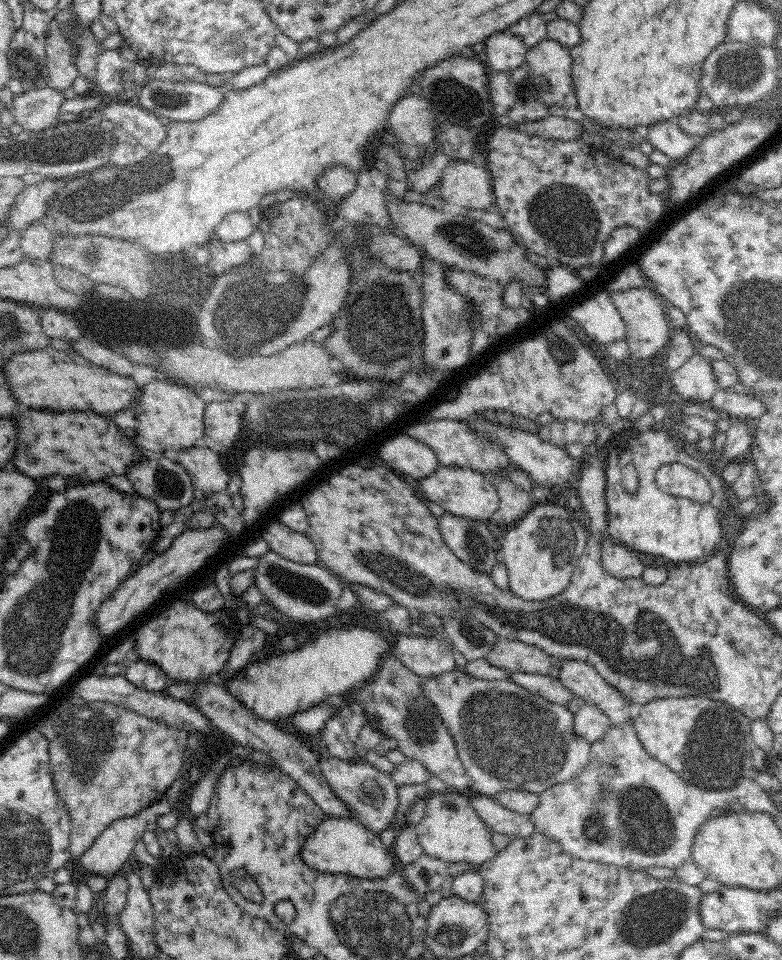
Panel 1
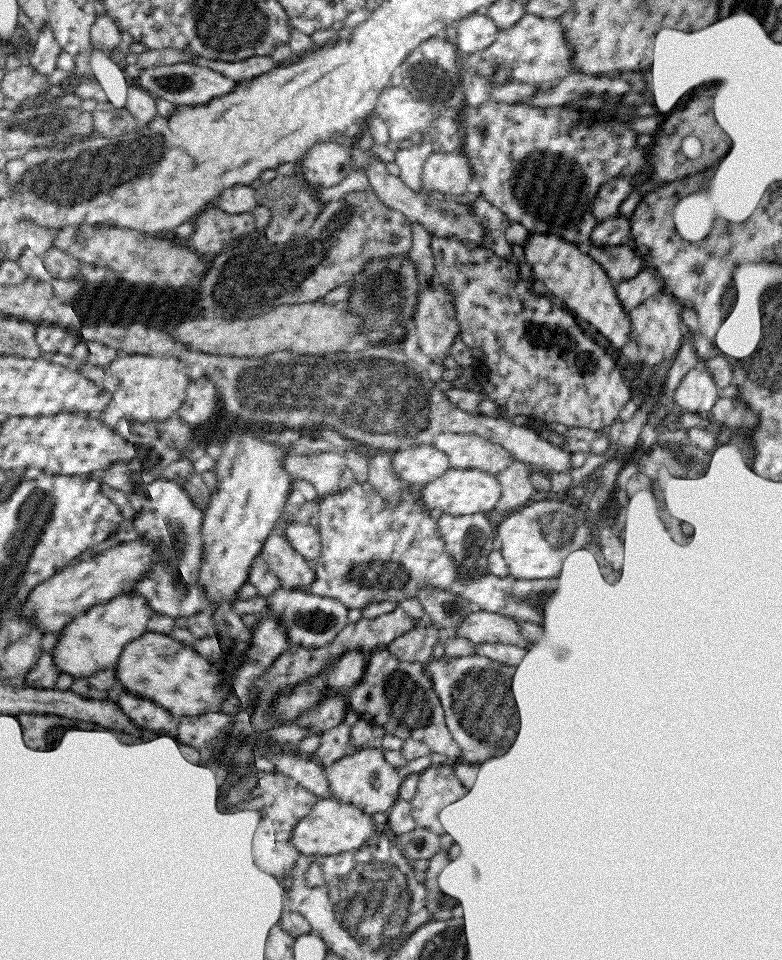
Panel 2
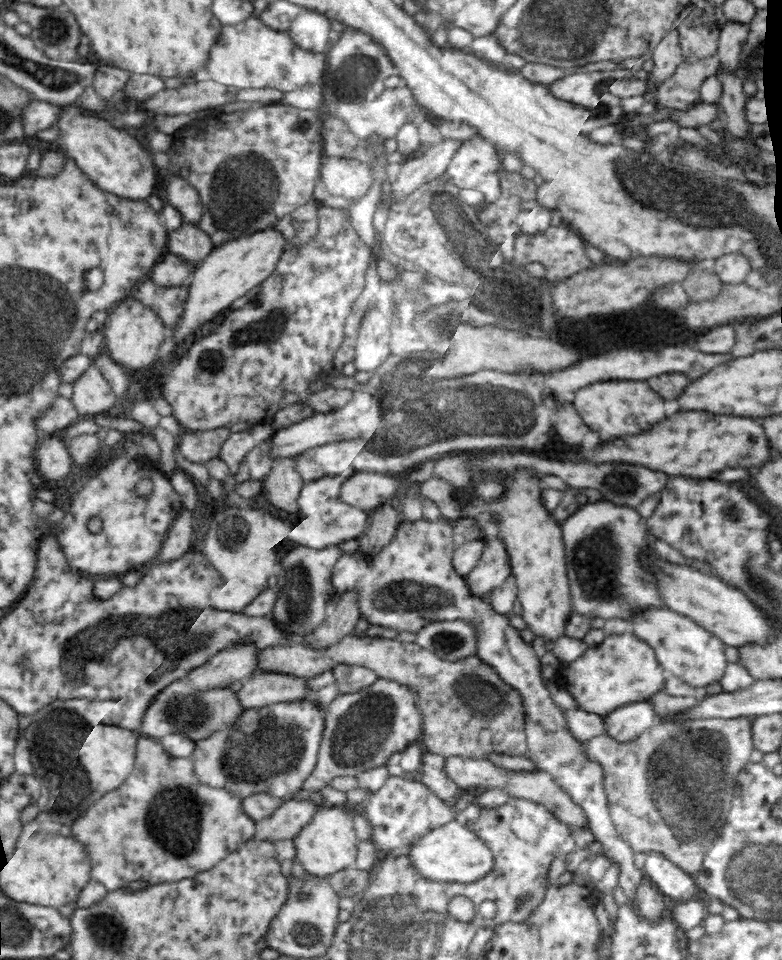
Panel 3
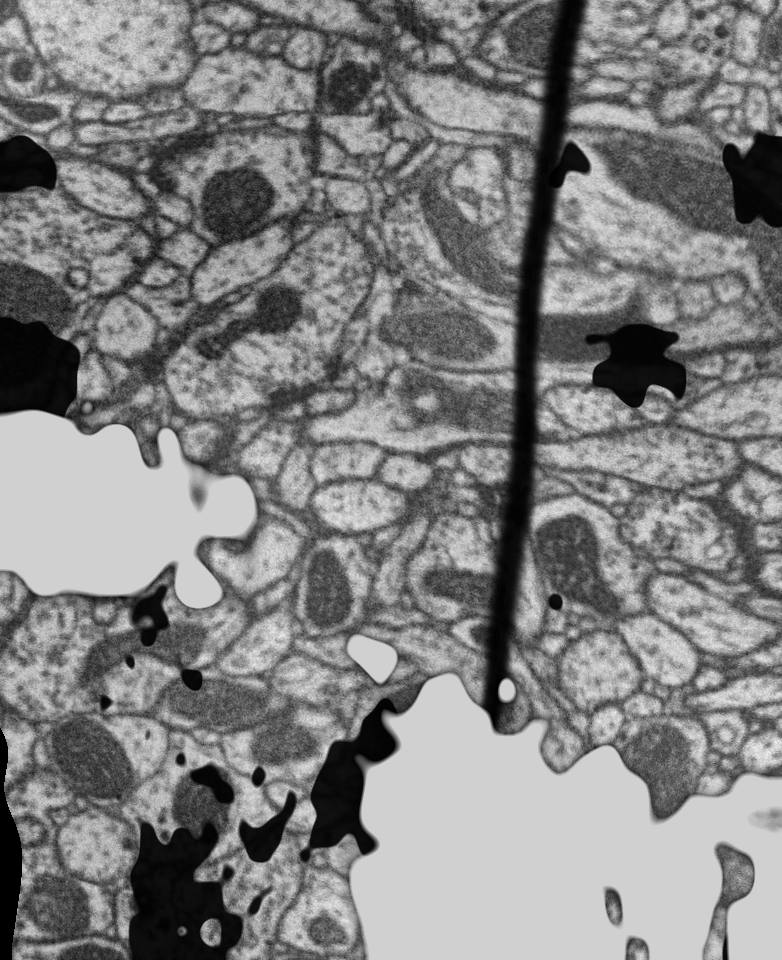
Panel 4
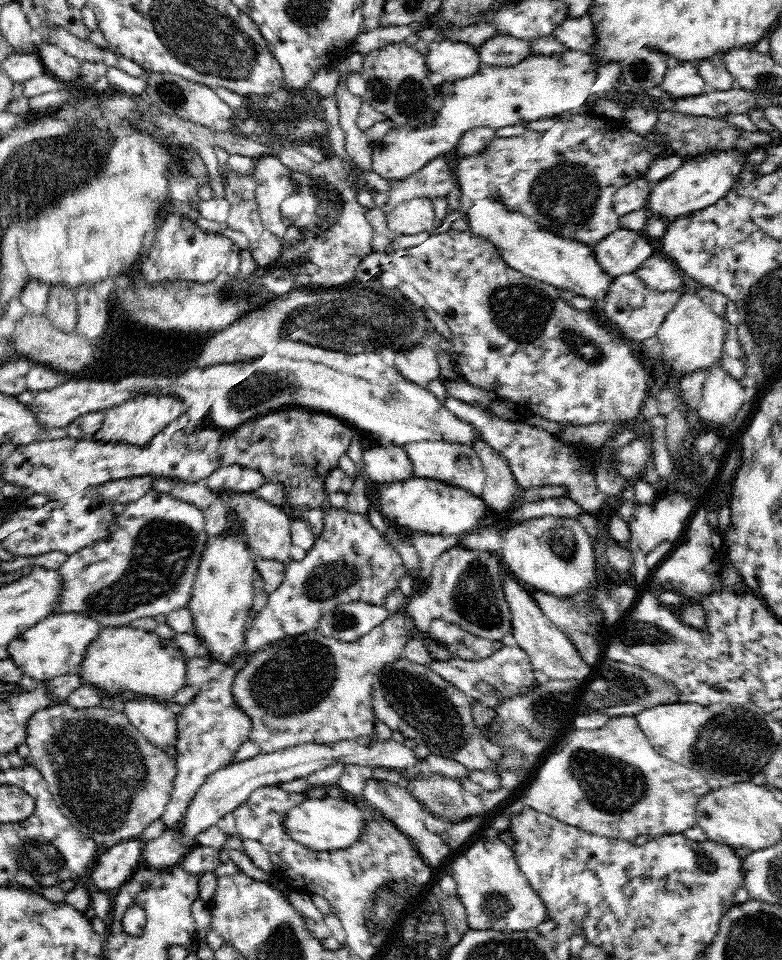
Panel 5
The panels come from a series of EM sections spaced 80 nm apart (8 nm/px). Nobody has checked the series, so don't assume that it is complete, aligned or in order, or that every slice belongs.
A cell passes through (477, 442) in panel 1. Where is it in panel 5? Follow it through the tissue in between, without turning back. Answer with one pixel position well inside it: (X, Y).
(456, 464)

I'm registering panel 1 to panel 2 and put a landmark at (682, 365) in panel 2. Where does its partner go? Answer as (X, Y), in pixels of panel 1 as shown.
(672, 358)

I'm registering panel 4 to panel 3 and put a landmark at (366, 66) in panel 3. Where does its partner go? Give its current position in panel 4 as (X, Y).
(356, 81)

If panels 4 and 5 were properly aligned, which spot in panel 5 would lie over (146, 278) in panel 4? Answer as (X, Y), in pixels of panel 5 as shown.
(667, 275)

